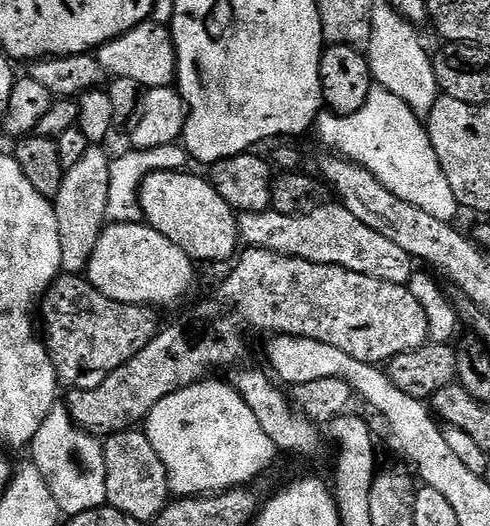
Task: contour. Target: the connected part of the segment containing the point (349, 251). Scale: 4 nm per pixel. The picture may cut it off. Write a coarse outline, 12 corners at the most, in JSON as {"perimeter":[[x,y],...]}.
{"perimeter":[[345,204],[238,216],[241,243],[409,285],[414,257]]}

